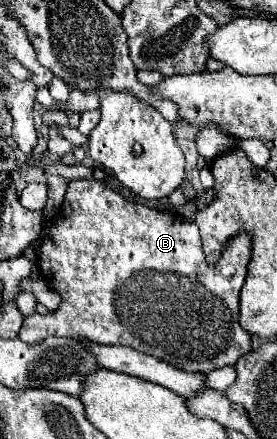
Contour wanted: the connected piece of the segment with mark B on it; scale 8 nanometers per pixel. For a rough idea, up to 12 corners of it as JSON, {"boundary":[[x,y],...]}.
{"boundary":[[73,179],[39,245],[19,339],[207,373],[251,351],[253,235]]}

